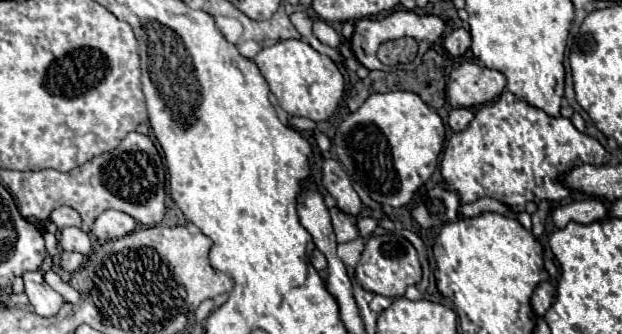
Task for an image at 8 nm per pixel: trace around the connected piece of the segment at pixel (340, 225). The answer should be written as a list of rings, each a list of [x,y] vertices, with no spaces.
[[[333,207],[331,209],[331,219],[333,219],[333,229],[335,229],[335,235],[337,235],[337,243],[347,243],[347,241],[353,241],[353,239],[359,237],[355,215],[343,213],[341,209]]]

